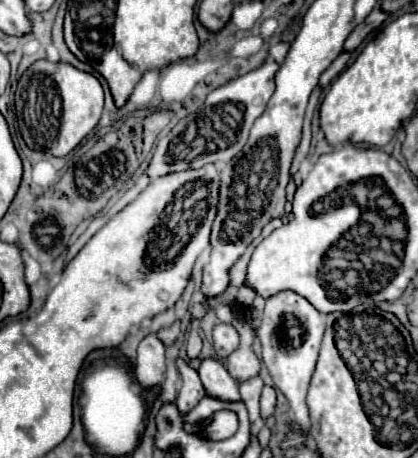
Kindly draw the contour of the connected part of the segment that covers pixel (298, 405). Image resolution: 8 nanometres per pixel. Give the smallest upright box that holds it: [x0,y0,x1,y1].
[257,290,325,428]

